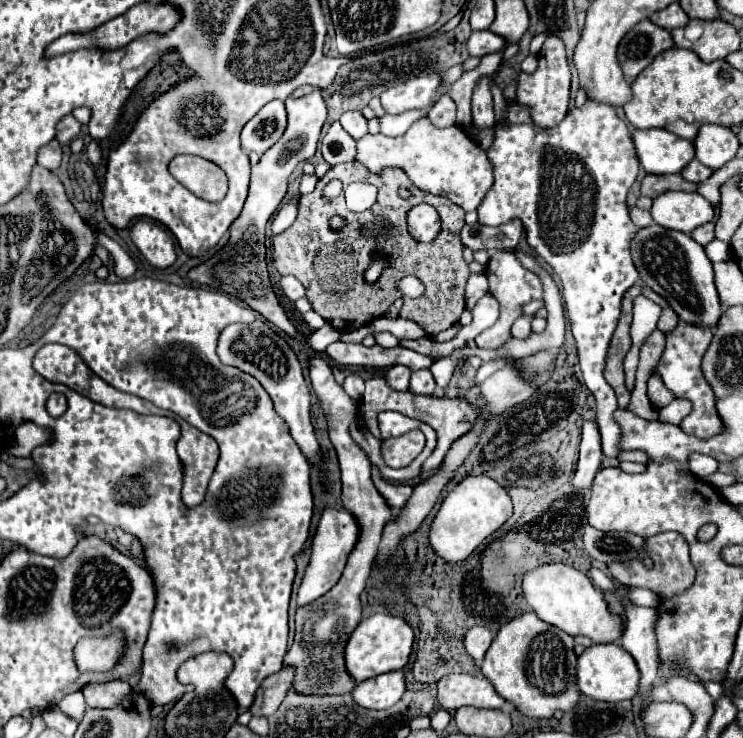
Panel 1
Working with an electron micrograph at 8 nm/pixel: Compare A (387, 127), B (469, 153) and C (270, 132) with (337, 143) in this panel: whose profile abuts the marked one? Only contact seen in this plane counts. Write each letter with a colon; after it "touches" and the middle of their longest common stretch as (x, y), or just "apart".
A: apart
B: touches (356, 149)
C: apart

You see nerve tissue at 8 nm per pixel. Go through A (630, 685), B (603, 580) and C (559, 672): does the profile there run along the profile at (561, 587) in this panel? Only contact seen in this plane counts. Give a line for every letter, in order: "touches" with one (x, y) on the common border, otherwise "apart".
A: touches (606, 643)
B: touches (594, 584)
C: touches (551, 624)

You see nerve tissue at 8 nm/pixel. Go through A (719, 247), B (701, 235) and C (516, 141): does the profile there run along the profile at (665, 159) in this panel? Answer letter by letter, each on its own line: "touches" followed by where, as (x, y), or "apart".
A: apart
B: apart
C: touches (635, 150)

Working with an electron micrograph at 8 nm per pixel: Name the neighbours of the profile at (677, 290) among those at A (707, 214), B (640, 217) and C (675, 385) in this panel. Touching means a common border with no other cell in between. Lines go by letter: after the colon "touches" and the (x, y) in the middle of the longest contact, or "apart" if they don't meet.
A: touches (671, 228)
B: touches (645, 226)
C: touches (697, 322)

